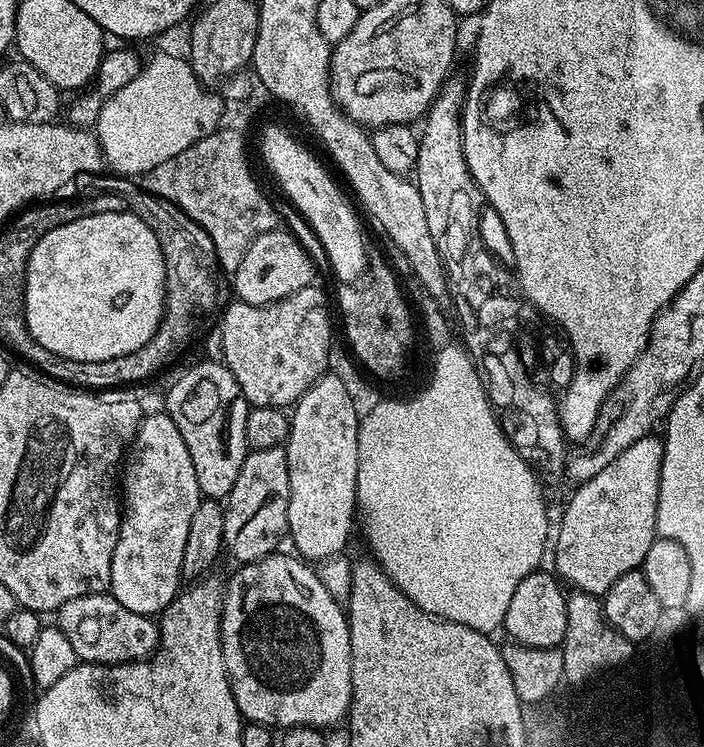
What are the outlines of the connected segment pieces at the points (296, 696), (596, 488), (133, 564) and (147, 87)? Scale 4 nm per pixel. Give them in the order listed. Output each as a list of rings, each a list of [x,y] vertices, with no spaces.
[[[273,554],[264,556],[261,560],[245,563],[229,580],[226,580],[224,590],[224,612],[220,616],[220,645],[224,655],[224,665],[228,671],[228,681],[234,694],[234,702],[238,706],[241,717],[254,724],[265,724],[273,730],[287,730],[290,728],[318,728],[332,730],[336,724],[348,715],[348,708],[352,705],[352,671],[350,670],[350,630],[348,617],[341,601],[336,600],[322,586],[319,571],[309,566],[303,559],[292,556]]]
[[[656,434],[646,435],[634,446],[626,446],[594,478],[583,481],[569,498],[560,516],[560,529],[554,532],[554,572],[569,589],[600,598],[622,574],[635,572],[643,565],[650,546],[658,538],[656,515],[663,458],[663,439]]]
[[[163,411],[145,415],[140,421],[140,428],[136,432],[136,439],[130,445],[130,451],[126,456],[126,463],[122,468],[122,515],[120,517],[120,537],[114,546],[114,562],[110,562],[110,582],[112,583],[110,594],[126,606],[126,610],[134,610],[134,614],[155,617],[163,613],[166,605],[181,591],[182,583],[182,553],[186,550],[186,534],[190,530],[190,522],[194,519],[194,510],[198,510],[202,493],[198,486],[198,478],[194,474],[194,462],[190,462],[190,450],[186,450],[186,442],[182,442],[182,434],[178,426]]]
[[[183,55],[180,56],[156,56],[149,64],[147,61],[137,76],[130,78],[130,82],[122,86],[122,90],[118,90],[104,103],[98,114],[94,131],[104,155],[105,165],[128,176],[124,178],[143,176],[145,172],[154,170],[154,166],[174,158],[174,154],[182,154],[182,150],[194,146],[194,142],[206,138],[221,127],[220,119],[224,116],[225,101],[217,93],[217,97],[212,93],[215,91],[201,84],[191,63]]]

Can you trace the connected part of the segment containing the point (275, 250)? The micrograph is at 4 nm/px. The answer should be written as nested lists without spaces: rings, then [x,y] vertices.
[[[277,230],[262,234],[246,250],[242,266],[234,274],[235,299],[241,304],[273,304],[298,290],[309,287],[316,276],[316,268],[308,252],[288,232]]]

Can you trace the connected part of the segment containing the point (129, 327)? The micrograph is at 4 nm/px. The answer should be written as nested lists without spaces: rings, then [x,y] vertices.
[[[132,211],[122,213],[102,213],[86,214],[85,217],[76,218],[65,225],[55,226],[54,229],[42,234],[33,252],[29,256],[29,262],[23,274],[24,278],[24,321],[28,327],[29,334],[38,342],[38,346],[46,346],[52,354],[58,354],[62,358],[74,358],[74,362],[106,362],[106,358],[118,358],[122,354],[137,352],[158,330],[160,323],[164,321],[164,287],[166,286],[166,266],[162,258],[162,246],[142,222]]]

